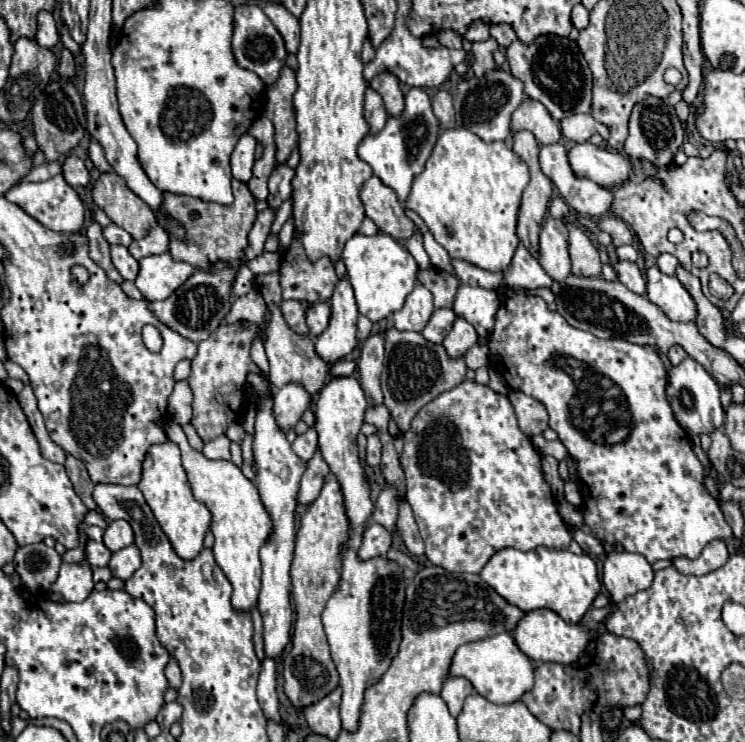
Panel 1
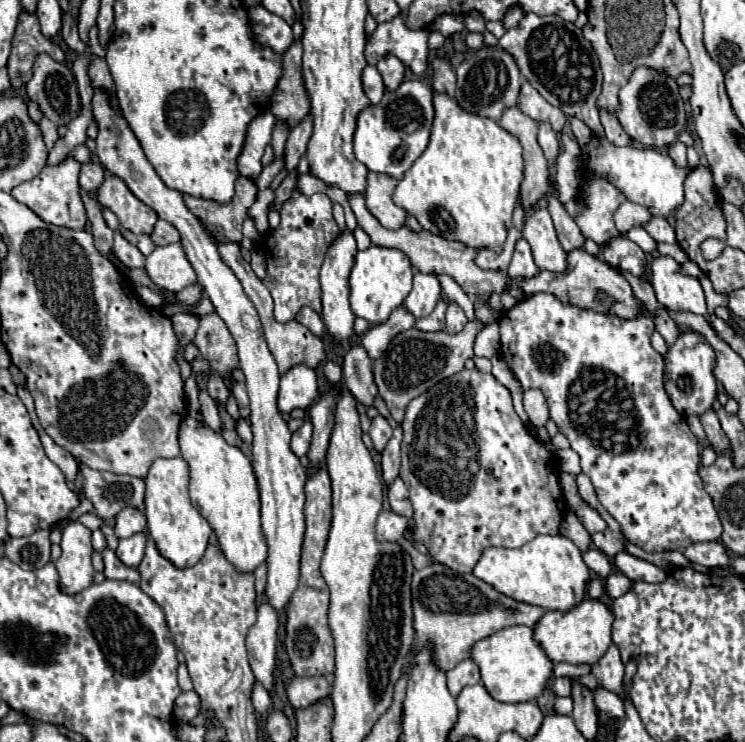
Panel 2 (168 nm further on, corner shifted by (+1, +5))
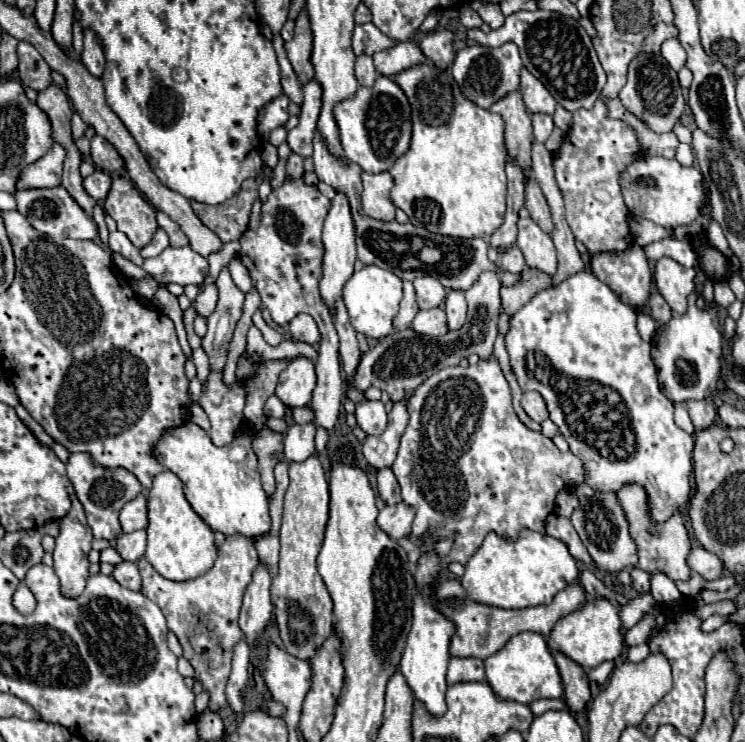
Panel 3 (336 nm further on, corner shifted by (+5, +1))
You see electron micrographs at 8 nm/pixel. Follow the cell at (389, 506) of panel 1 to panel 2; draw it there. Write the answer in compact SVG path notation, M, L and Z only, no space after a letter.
M396 426L392 438L388 440L382 452L382 478L386 486L398 476L398 470L400 470L400 442L402 442L402 428Z

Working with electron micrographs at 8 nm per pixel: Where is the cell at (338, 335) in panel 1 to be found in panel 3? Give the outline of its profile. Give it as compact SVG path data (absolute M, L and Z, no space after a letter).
M336 194L332 200L330 212L324 220L324 232L322 232L322 242L324 242L324 262L322 262L322 280L320 280L320 294L328 310L334 314L336 300L342 298L342 288L346 280L354 272L354 262L356 262L356 242L354 242L354 224L350 216L350 206L344 194Z

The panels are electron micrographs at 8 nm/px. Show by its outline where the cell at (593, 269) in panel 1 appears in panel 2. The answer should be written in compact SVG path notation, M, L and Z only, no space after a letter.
M550 192L546 194L546 200L548 200L548 212L554 220L554 228L558 232L558 240L560 240L562 248L566 252L570 252L574 248L582 248L584 246L584 236L582 236L580 228L576 226L574 218L566 212L562 202L556 200L556 196L552 196Z

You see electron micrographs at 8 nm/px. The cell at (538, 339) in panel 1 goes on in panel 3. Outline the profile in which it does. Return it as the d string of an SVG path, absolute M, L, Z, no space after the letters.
M578 272L570 278L566 278L558 288L548 288L548 290L538 292L522 310L518 310L510 318L510 330L506 334L506 350L510 354L510 364L512 364L512 370L516 374L516 380L520 384L522 392L536 390L536 392L542 394L542 398L548 406L548 412L550 412L550 420L558 426L562 436L566 436L570 452L574 456L580 456L580 460L584 464L586 484L596 492L618 492L626 484L642 486L646 490L646 496L648 496L648 518L650 518L650 522L662 524L668 518L672 518L676 512L684 512L684 510L690 508L690 498L692 498L690 474L692 474L694 438L674 424L674 406L660 392L656 366L654 366L654 360L652 360L652 354L650 354L652 346L640 338L640 334L636 330L636 316L638 316L636 308L632 304L622 302L620 296L616 296L606 284L600 284L600 280L596 280L596 276L592 276L592 272Z

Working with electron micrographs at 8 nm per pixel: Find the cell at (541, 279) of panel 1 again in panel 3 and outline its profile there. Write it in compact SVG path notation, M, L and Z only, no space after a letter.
M518 246L510 248L510 250L500 258L500 268L502 268L502 270L508 270L508 272L516 272L516 274L520 274L522 270L526 270L526 260L524 260L524 256L522 256L522 252L520 252Z

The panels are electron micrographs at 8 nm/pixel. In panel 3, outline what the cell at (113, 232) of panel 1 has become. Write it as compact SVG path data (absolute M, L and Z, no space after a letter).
M158 228L158 232L156 232L156 234L154 234L154 238L152 238L152 242L150 242L150 244L146 244L144 248L140 248L140 256L142 256L142 258L158 256L166 246L168 246L168 236L166 236L166 232L164 232L164 230L160 230L160 228Z

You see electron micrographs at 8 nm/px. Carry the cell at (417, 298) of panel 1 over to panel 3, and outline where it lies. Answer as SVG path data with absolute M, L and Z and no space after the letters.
M422 276L414 280L414 290L416 290L416 302L418 308L428 310L428 308L436 308L444 302L446 298L446 290L442 288L442 284L438 280L432 280L432 276Z

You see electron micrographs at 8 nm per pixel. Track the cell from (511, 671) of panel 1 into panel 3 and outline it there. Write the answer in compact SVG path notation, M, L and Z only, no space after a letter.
M536 632L514 634L496 654L484 660L484 668L486 668L486 682L492 686L494 694L500 700L530 704L538 698L562 698L562 680L554 656L548 650L542 634Z

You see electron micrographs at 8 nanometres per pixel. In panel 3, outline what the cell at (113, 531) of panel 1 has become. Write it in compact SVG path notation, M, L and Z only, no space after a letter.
M144 494L136 496L120 510L120 526L122 526L122 532L136 532L136 530L144 530L148 526Z

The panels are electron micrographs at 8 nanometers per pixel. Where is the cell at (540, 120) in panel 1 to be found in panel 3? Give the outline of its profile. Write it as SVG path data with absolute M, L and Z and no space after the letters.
M522 68L522 74L520 74L520 94L530 114L538 114L538 112L550 114L550 116L554 114L556 100L552 100L550 92L526 68Z

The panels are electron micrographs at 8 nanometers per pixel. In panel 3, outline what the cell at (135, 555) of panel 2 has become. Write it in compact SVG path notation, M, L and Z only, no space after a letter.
M130 532L130 534L120 534L116 538L116 550L126 562L138 562L144 552L146 552L146 532Z

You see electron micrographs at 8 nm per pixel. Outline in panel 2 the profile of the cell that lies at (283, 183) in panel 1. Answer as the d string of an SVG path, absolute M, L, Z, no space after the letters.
M308 114L300 124L296 124L290 130L288 142L286 142L286 168L294 170L298 166L298 160L306 154L306 144L312 134L312 116Z

